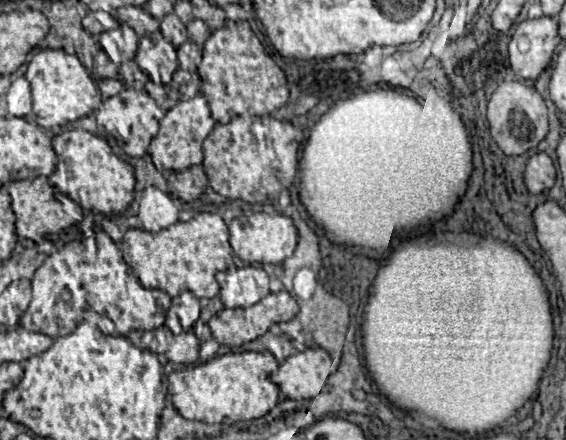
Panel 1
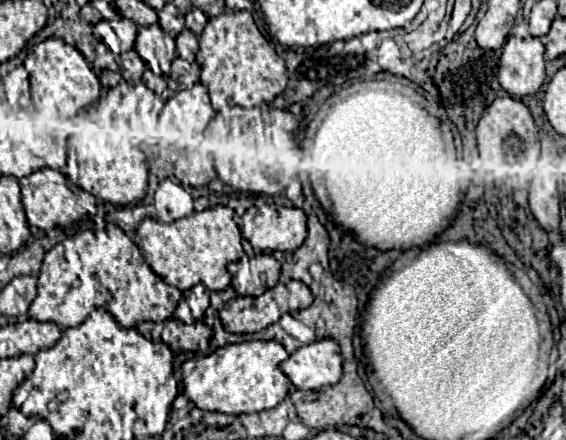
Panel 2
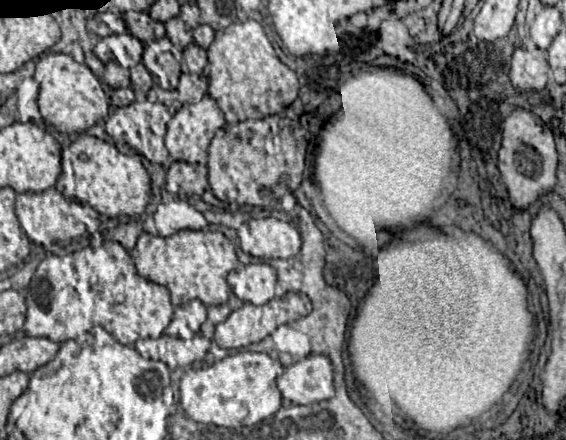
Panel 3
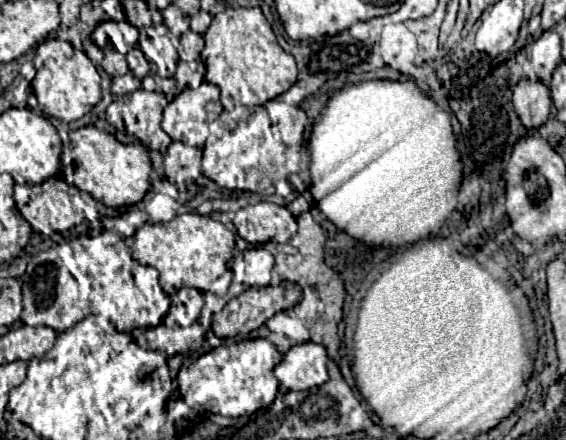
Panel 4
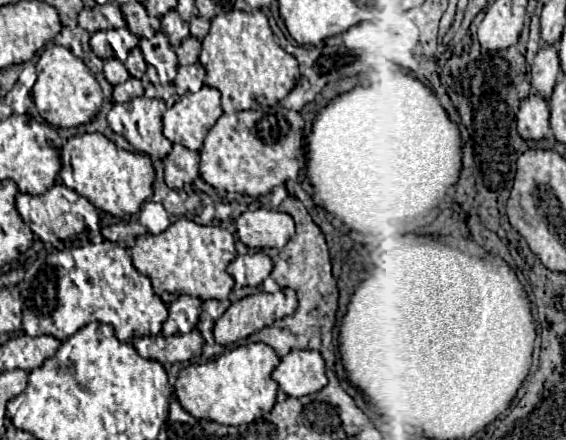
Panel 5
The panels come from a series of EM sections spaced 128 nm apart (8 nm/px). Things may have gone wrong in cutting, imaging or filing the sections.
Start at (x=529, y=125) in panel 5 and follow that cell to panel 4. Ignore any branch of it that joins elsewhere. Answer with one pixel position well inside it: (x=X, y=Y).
(x=531, y=100)

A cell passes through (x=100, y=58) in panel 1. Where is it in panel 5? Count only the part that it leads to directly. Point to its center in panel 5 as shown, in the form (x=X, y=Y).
(x=115, y=72)

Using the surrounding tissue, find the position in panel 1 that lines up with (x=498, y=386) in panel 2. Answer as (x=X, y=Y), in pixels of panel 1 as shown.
(x=497, y=375)

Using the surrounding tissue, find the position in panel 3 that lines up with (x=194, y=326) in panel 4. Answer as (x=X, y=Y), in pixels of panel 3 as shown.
(x=196, y=339)

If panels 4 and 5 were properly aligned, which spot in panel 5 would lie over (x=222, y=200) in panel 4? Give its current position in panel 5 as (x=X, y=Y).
(x=222, y=206)

